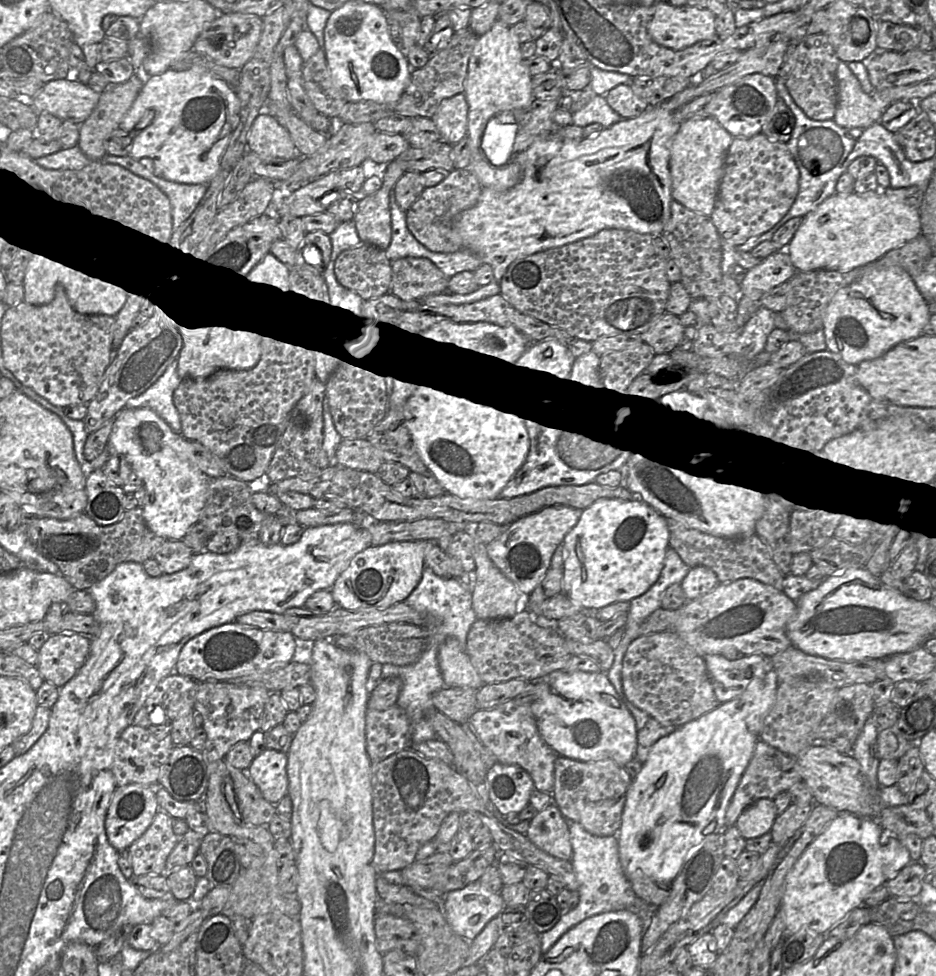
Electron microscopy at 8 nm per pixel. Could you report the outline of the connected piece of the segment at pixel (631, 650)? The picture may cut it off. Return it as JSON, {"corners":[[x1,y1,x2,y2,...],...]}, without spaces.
{"corners":[[673,631,643,635,631,642,623,658,622,686,632,704,665,726,681,727,720,704,704,658]]}

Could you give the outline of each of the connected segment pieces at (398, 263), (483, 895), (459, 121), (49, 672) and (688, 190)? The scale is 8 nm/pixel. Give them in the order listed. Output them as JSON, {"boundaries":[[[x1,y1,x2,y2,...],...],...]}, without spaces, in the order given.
{"boundaries":[[[404,257,390,261,392,280,389,293,404,301,421,301,428,295,447,292,449,278,430,260]],[[479,882,453,890,443,896,444,917,453,931,472,941,506,907,500,893,485,889]],[[464,93,444,99,431,119,439,131,440,141,453,146,466,137,468,104]],[[51,634,38,650,37,668,46,682,61,688,84,665,90,645,90,638,82,634]],[[712,117,681,123,670,143,671,195,689,210,709,217,714,209,727,151,733,137]]]}

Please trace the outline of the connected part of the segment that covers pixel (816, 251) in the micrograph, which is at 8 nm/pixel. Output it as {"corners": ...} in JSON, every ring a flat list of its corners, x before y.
{"corners":[[879,190,865,194,834,193,803,217,800,227,785,250,797,272,848,272,877,261,888,251,920,234,918,207,894,202]]}

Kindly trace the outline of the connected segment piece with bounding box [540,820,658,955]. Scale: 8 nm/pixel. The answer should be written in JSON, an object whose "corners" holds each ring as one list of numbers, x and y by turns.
{"corners":[[572,820,567,821,572,846,570,862,579,883,579,903,573,910,562,914,553,928,540,934,542,955,563,934,589,917,610,911,631,910,641,917,646,930,651,923,655,910,658,908,645,903,634,893,620,863,617,836,595,836,587,832,579,823]]}

